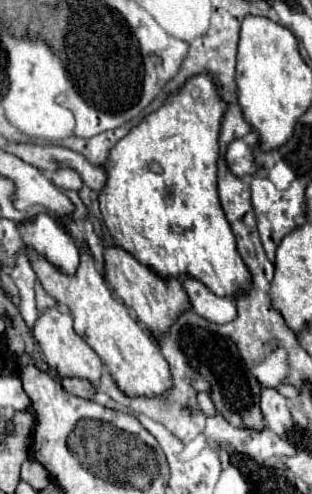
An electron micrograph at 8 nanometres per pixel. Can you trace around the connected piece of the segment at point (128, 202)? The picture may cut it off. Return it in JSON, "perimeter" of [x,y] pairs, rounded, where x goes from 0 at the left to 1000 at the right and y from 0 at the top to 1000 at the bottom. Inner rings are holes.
{"perimeter":[[[625,154],[580,186],[548,190],[522,219],[478,231],[394,283],[369,291],[343,328],[343,372],[317,393],[324,433],[369,494],[413,510],[439,530],[484,543],[510,563],[612,559],[651,571],[689,599],[766,599],[804,583],[804,551],[760,510],[760,486],[715,433],[696,393],[696,316],[702,251],[715,239],[715,202],[702,202],[683,158]],[[478,328],[510,328],[522,352],[471,344]]]}

